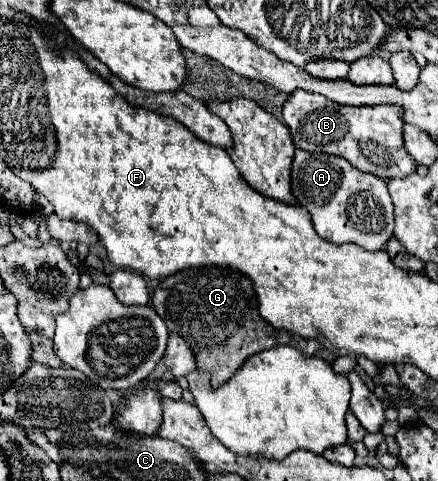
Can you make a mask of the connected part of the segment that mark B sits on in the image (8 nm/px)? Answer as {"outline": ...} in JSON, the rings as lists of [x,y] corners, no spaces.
{"outline":[[[295,91],[283,105],[283,123],[289,127],[295,147],[311,153],[331,153],[347,159],[353,167],[365,173],[373,173],[381,179],[405,178],[416,171],[417,164],[403,145],[403,109],[395,105],[371,105],[371,107],[351,107],[329,101],[323,95]]]}

